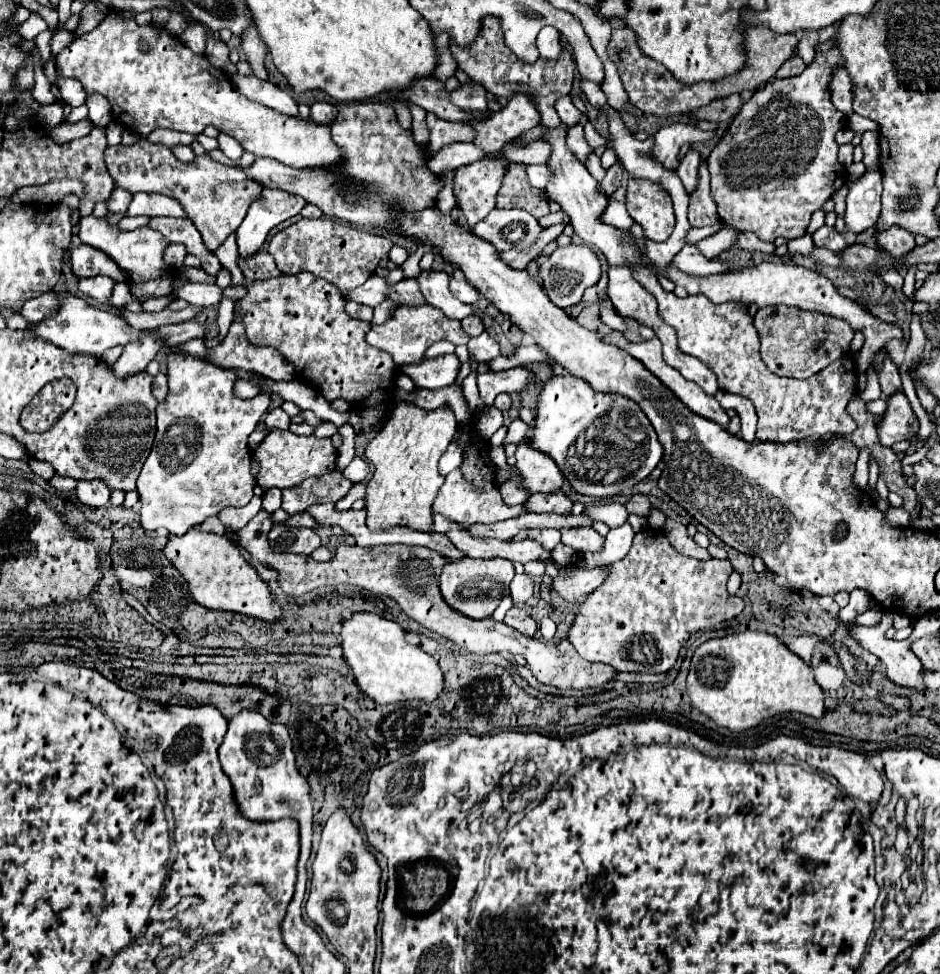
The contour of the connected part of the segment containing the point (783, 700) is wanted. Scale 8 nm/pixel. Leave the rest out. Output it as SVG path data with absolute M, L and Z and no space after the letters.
M743 631L703 643L691 659L687 691L695 709L729 731L757 727L761 721L781 713L805 713L815 719L825 713L825 697L813 677L813 669L789 651L779 637L759 631Z

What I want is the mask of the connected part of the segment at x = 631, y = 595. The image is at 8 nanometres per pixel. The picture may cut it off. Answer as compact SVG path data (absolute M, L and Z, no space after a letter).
M643 529L641 533L637 533L631 553L627 553L627 557L619 563L609 565L609 569L609 579L591 595L587 595L585 603L577 607L575 623L569 631L569 641L583 659L607 663L617 671L667 673L675 665L679 651L687 643L691 633L701 629L715 629L717 625L731 621L743 611L743 599L729 595L725 589L727 577L733 571L729 561L699 561L685 557L669 545L663 533L655 529Z

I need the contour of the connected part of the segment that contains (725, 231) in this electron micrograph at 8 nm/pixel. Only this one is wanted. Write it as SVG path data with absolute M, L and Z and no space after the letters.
M725 225L719 233L707 237L707 239L695 243L695 245L697 245L697 249L699 249L705 257L713 257L713 259L715 259L721 251L725 251L725 249L729 247L727 243L733 243L731 239L733 239L735 235L737 235L737 231L735 231L733 227L729 227L729 225Z

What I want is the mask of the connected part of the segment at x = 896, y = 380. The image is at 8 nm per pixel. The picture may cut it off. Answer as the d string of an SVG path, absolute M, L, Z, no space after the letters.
M885 359L883 371L879 373L879 384L882 392L888 397L901 389L901 377L891 359Z

